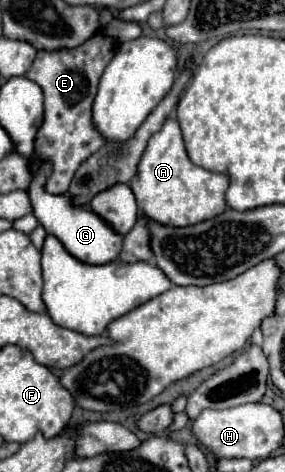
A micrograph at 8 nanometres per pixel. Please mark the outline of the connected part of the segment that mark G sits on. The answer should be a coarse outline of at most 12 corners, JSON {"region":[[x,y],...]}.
{"region":[[33,157],[33,215],[83,263],[119,257],[123,237],[69,193],[43,189],[49,161]]}

